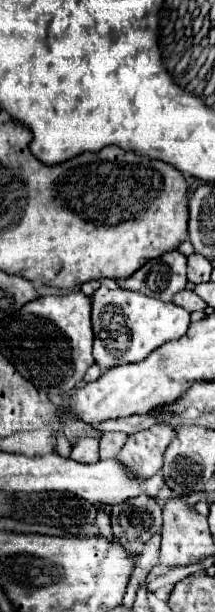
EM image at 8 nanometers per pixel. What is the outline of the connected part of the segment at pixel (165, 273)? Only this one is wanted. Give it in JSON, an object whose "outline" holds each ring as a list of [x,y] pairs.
{"outline":[[[179,251],[163,253],[157,259],[147,261],[127,279],[115,279],[121,289],[139,291],[159,301],[171,301],[175,293],[185,289],[187,283],[187,257]]]}

